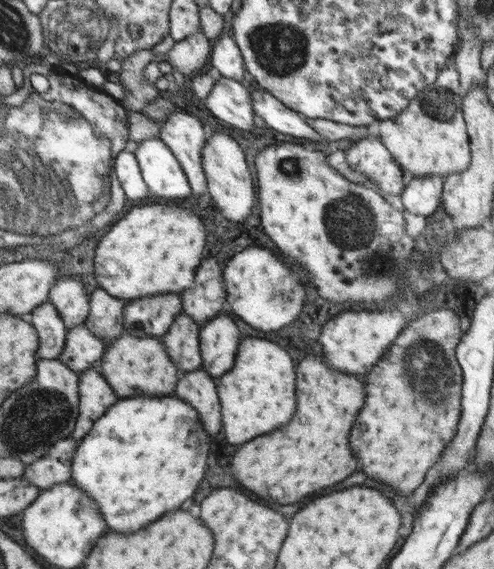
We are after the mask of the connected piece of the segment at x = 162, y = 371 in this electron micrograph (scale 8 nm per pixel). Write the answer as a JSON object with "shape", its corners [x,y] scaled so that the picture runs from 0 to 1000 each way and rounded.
{"shape":[[[247,582],[245,589],[215,608],[200,640],[206,645],[209,663],[215,663],[239,703],[269,699],[273,694],[277,698],[352,696],[354,677],[360,677],[362,652],[326,592],[281,592]]]}

